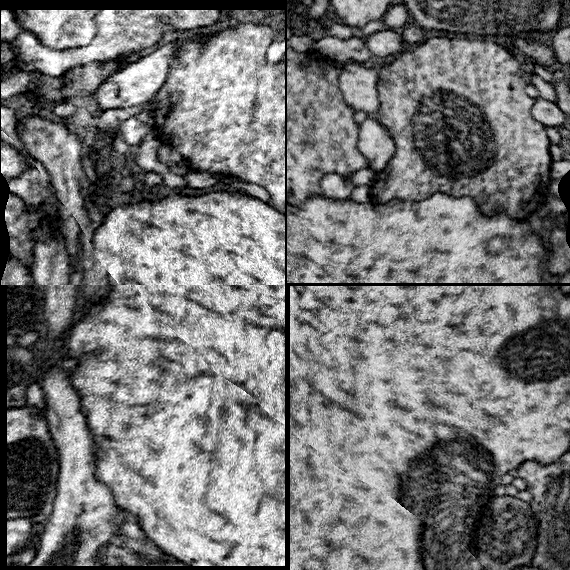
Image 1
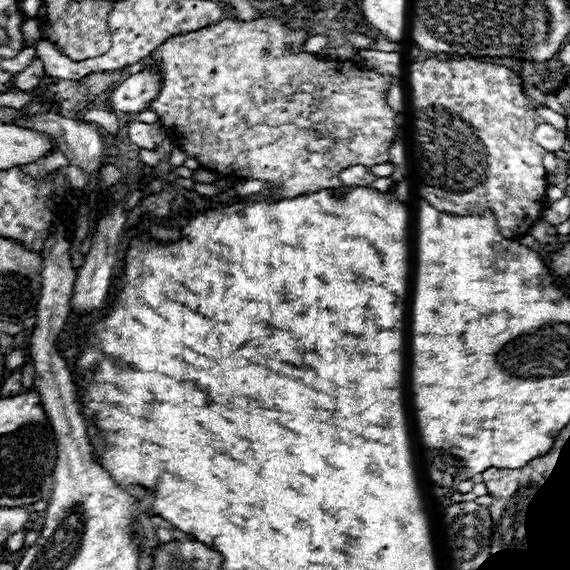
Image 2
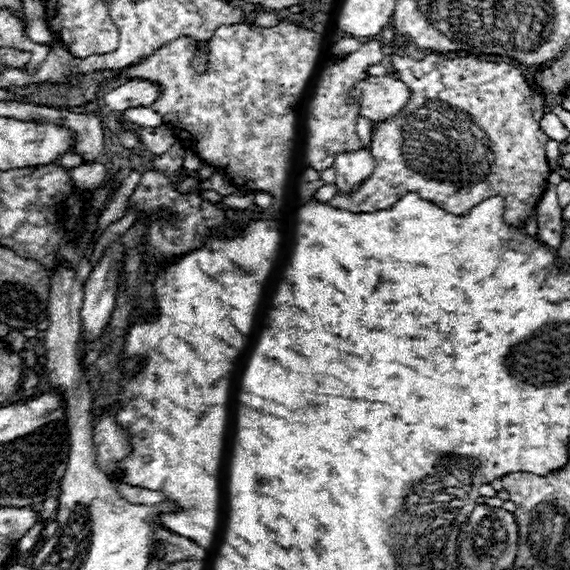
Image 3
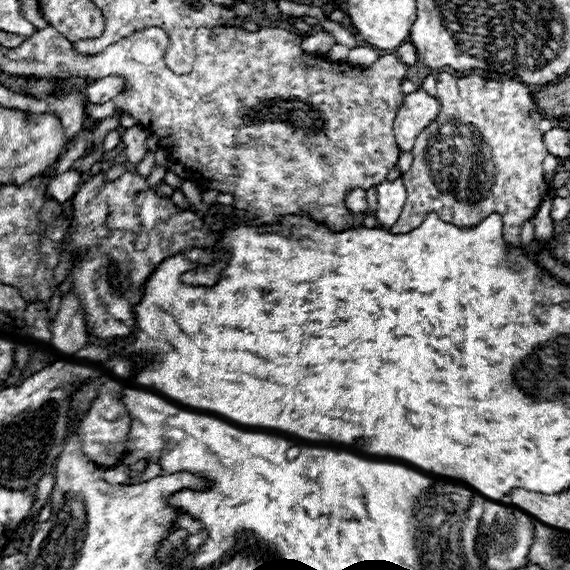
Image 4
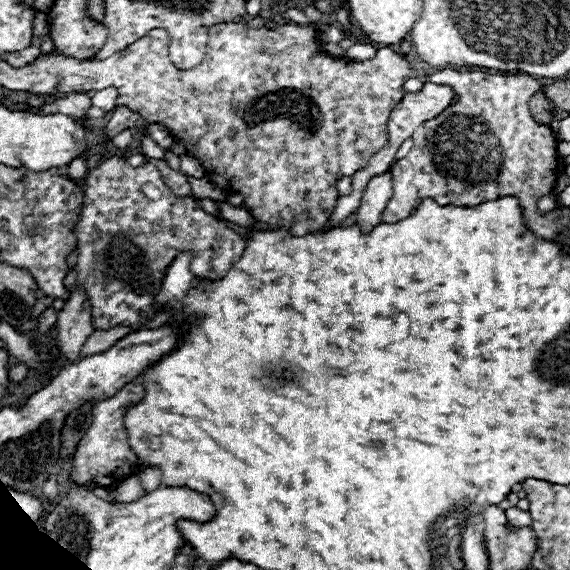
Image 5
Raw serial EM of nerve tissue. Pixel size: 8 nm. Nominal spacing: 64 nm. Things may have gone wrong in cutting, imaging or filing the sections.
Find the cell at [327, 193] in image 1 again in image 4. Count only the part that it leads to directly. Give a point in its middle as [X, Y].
[356, 203]

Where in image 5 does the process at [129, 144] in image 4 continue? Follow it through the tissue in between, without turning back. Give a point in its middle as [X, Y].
[152, 151]

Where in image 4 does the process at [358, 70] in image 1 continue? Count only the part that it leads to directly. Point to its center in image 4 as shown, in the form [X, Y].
[418, 110]

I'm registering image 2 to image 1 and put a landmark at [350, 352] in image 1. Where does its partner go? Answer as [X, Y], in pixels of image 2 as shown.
[390, 368]

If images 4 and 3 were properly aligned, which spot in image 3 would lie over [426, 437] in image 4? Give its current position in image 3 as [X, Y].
[426, 432]

